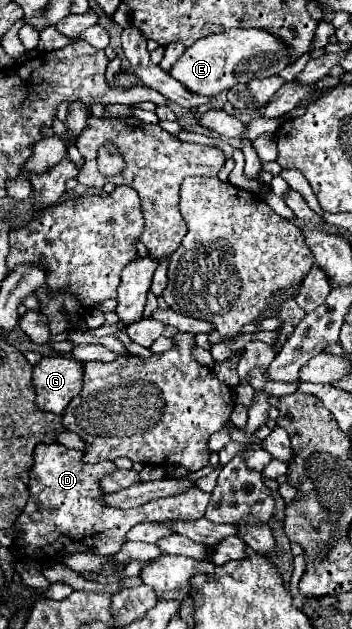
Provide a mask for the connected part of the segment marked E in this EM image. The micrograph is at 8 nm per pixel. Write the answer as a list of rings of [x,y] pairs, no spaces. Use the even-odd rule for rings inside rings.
[[[227,30],[197,40],[183,52],[179,62],[173,64],[169,76],[179,80],[189,92],[203,96],[217,96],[235,84],[251,82],[255,78],[267,78],[279,74],[289,64],[289,48],[263,30]]]

